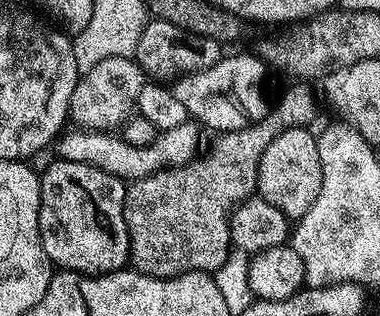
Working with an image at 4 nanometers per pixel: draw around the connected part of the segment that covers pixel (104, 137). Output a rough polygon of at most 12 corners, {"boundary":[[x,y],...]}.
{"boundary":[[200,126],[155,133],[147,146],[114,132],[67,129],[57,157],[127,183],[188,164]]}

